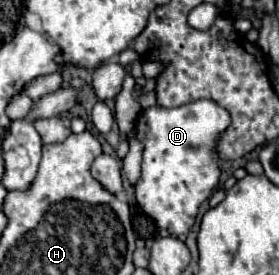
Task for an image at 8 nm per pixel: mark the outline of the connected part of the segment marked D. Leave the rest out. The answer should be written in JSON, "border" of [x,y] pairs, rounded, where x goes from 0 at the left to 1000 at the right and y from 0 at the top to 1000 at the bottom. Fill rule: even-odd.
{"border":[[[688,371],[674,385],[638,385],[638,393],[538,385],[509,400],[487,451],[487,495],[516,531],[509,640],[480,684],[502,756],[545,800],[559,800],[566,829],[595,829],[602,844],[624,851],[681,844],[681,829],[703,807],[717,742],[746,727],[789,669],[789,560],[774,560],[774,531],[817,458],[824,458],[824,415],[774,371]]]}

